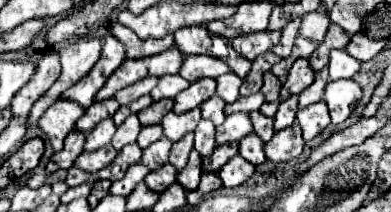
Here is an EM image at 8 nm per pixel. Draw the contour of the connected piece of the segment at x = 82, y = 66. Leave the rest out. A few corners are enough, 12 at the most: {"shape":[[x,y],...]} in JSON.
{"shape":[[98,38],[68,42],[60,50],[62,74],[32,106],[36,124],[102,54]]}

